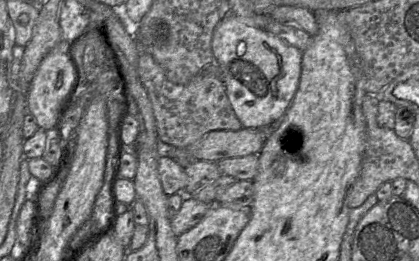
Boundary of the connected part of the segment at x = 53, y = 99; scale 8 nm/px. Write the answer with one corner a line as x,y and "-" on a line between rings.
62,42
43,58
27,92
27,112
35,117
38,127
45,131
53,131
57,114
66,105
77,82
77,74
66,53
66,45

